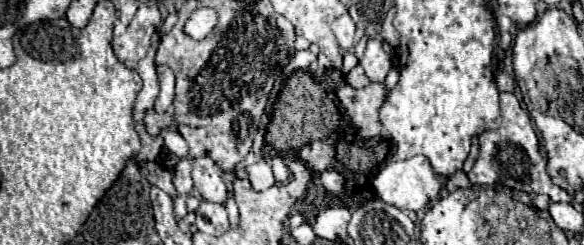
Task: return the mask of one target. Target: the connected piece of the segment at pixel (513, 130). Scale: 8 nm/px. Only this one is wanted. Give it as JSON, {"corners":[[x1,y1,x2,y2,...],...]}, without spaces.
{"corners":[[502,92,500,94,500,112,502,112,502,124,500,128,492,132,480,134,480,158,476,160,474,168,468,172,468,178,472,184,502,184,508,188,524,190,528,194,546,194,550,196,552,202,568,202,568,192,558,188,548,172,546,172,546,160,540,154,538,148,538,138,532,128,528,112,520,106,518,98,512,92]]}

